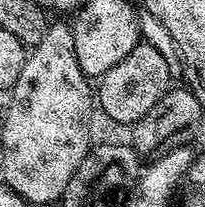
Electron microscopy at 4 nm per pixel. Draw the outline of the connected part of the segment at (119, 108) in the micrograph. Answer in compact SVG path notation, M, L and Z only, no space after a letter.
M140 41L124 61L116 61L116 65L97 80L96 103L102 106L103 113L112 122L133 125L141 121L144 113L148 113L148 109L152 109L171 87L172 78L163 54L149 43Z

